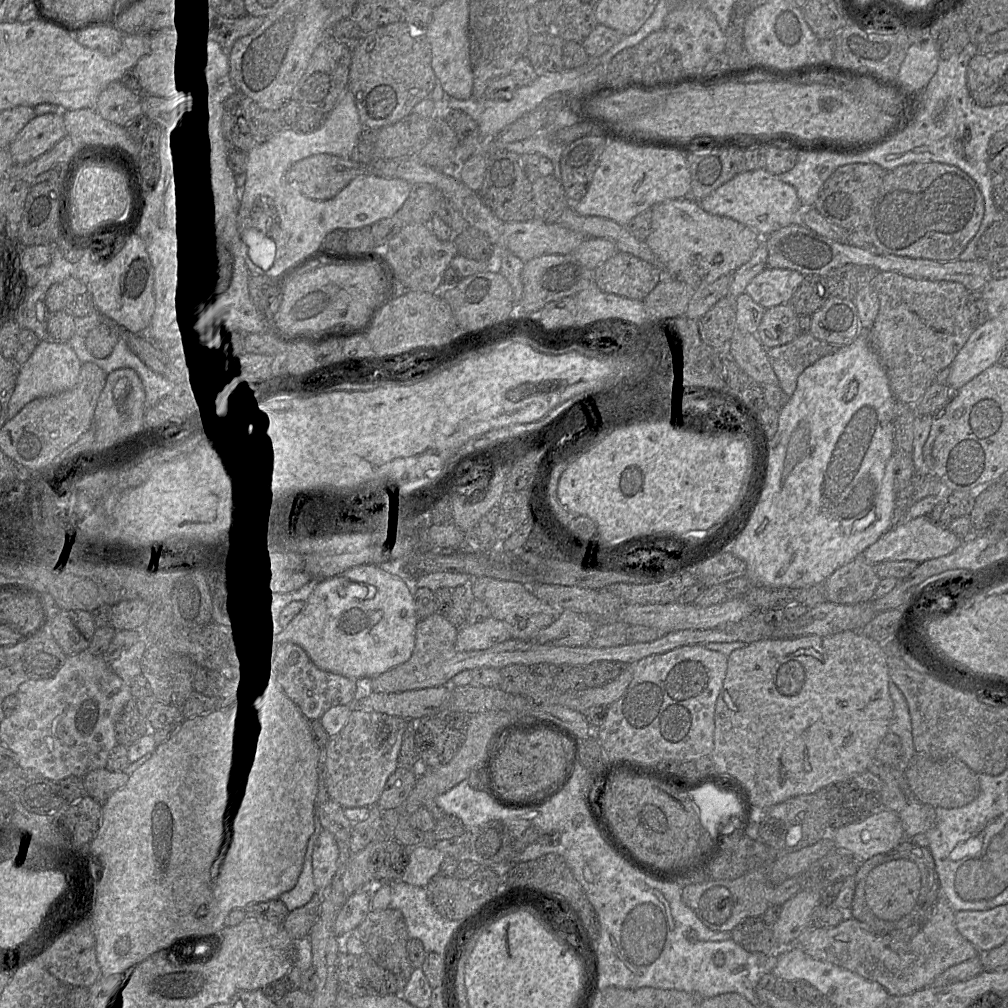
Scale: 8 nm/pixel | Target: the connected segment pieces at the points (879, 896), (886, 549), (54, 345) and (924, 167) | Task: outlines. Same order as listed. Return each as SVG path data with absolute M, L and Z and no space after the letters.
M895 859L873 868L865 882L865 897L873 914L885 921L897 921L907 915L917 902L921 887L918 866L908 859Z
M919 516L892 526L876 542L867 547L862 552L862 556L873 565L883 561L901 560L916 561L920 564L926 560L950 554L961 543L962 539L951 532L948 527L933 522L928 516Z
M39 341L29 358L17 368L15 387L7 404L7 420L13 418L26 404L37 398L56 395L71 389L78 380L81 364L67 342Z
M940 162L911 163L887 171L866 230L873 246L883 253L948 262L959 258L983 216L983 196L960 168Z

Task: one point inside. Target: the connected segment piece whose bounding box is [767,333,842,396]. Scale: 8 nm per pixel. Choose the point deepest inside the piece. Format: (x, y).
(788, 361)

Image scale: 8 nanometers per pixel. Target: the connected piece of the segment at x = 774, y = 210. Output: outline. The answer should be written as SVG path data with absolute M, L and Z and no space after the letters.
M765 168L737 174L699 201L699 204L706 212L740 222L755 230L761 237L767 237L798 220L803 210L796 189Z

